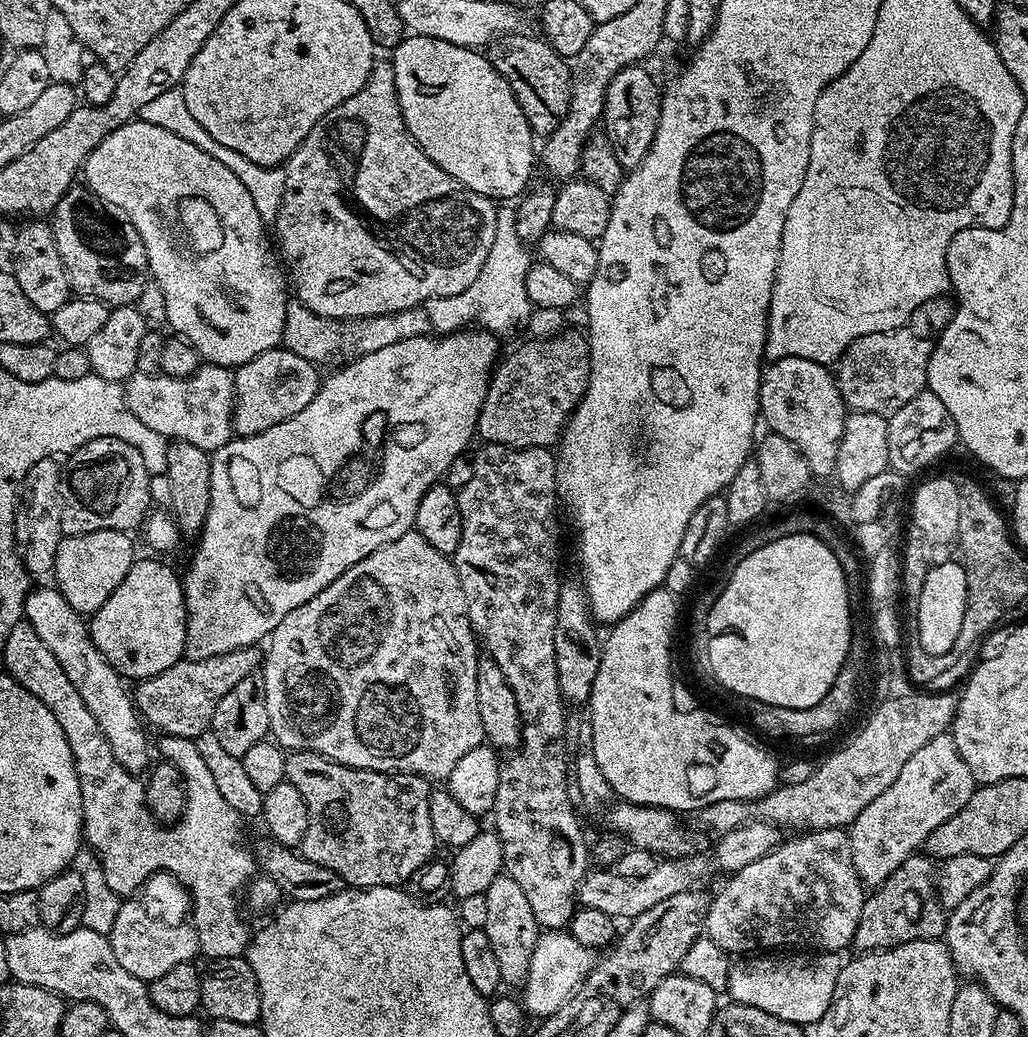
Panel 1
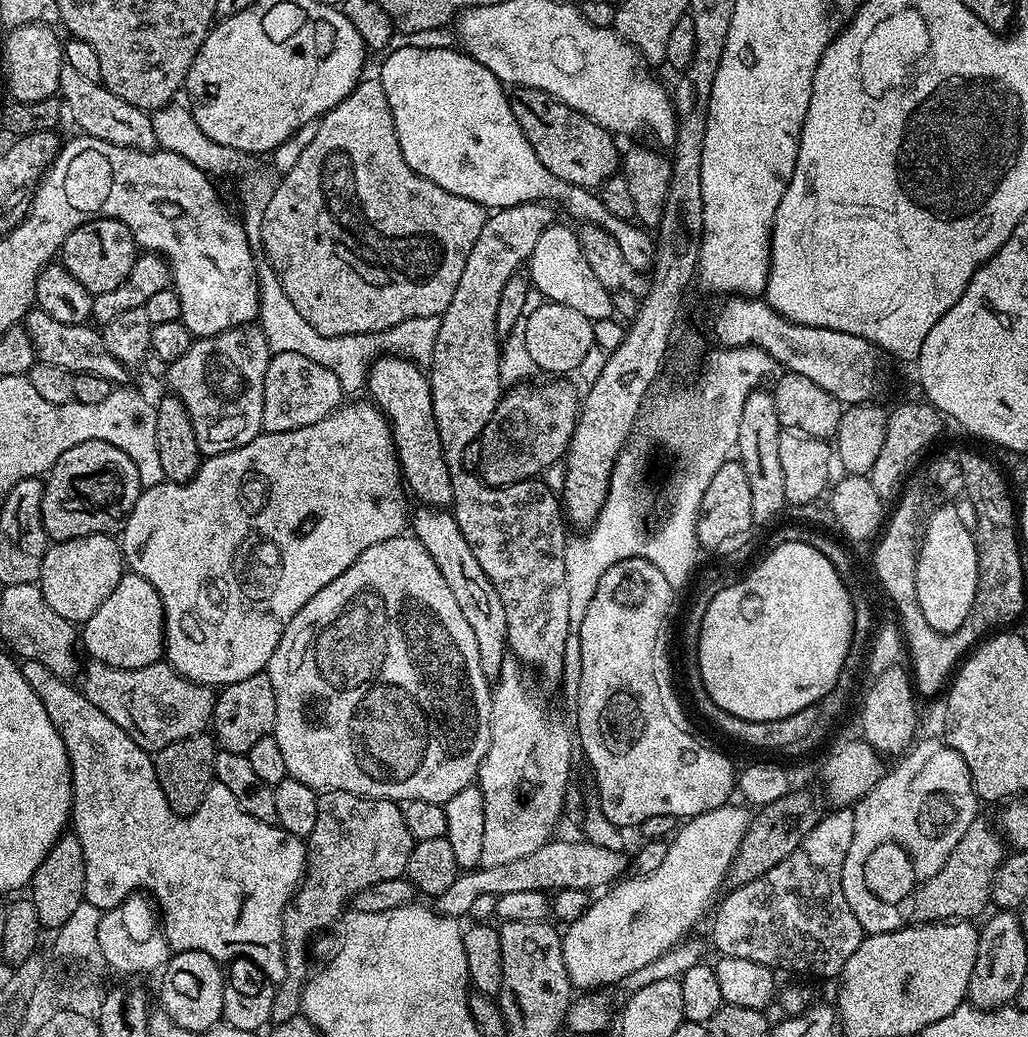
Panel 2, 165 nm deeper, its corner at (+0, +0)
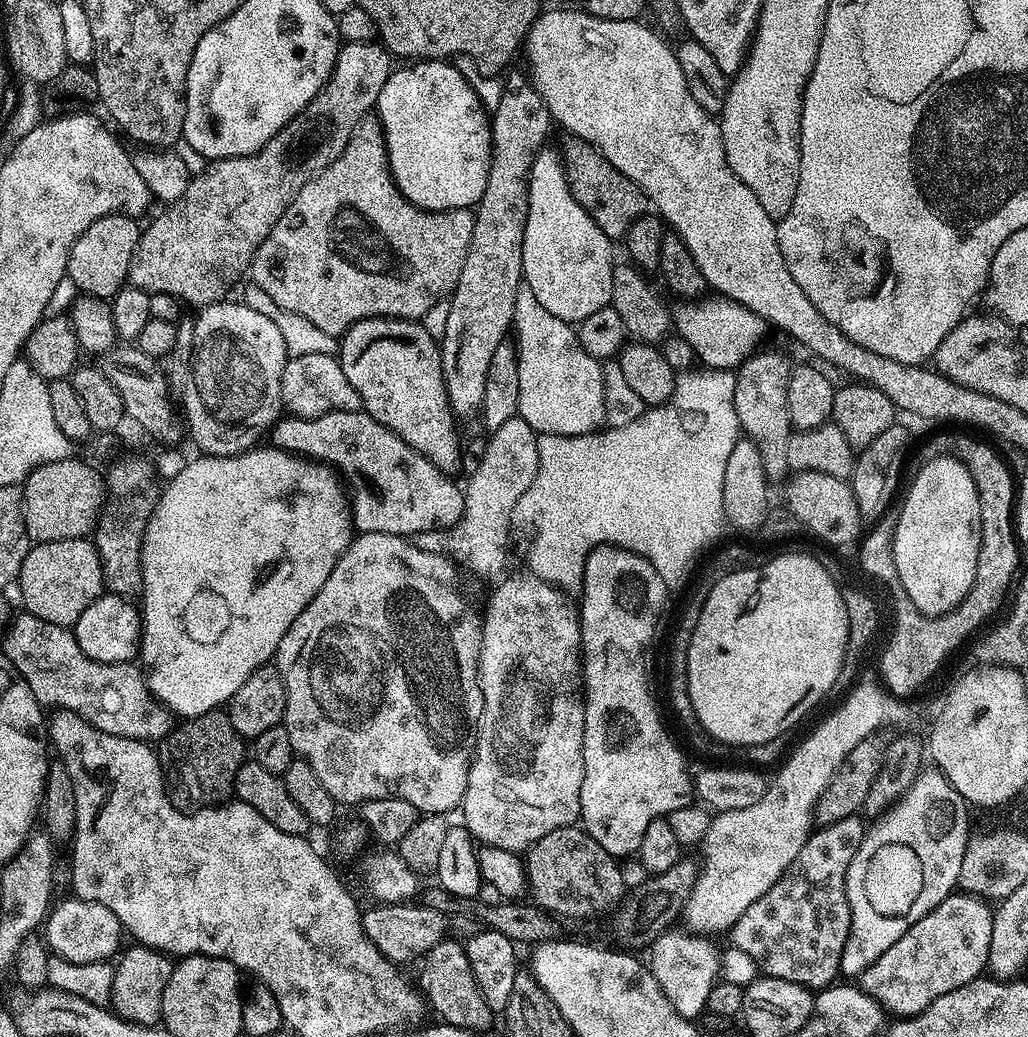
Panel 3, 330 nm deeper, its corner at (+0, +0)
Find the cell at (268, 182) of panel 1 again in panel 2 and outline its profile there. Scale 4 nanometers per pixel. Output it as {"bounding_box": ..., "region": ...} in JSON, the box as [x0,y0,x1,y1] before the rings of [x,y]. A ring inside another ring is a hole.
{"bounding_box":[151,102,278,242],"region":[[[173,102],[165,108],[157,108],[151,113],[152,125],[154,126],[154,138],[157,145],[163,151],[182,154],[186,162],[194,162],[198,170],[207,172],[213,177],[219,176],[240,176],[240,186],[244,198],[244,212],[242,211],[242,223],[249,240],[256,242],[260,239],[262,230],[262,218],[266,214],[266,206],[270,206],[270,198],[274,194],[278,183],[277,177],[272,177],[272,172],[268,168],[263,168],[259,164],[259,159],[253,158],[247,152],[239,152],[230,146],[216,144],[198,127],[198,122],[194,122],[194,114],[191,107],[180,105],[180,102]]]}

